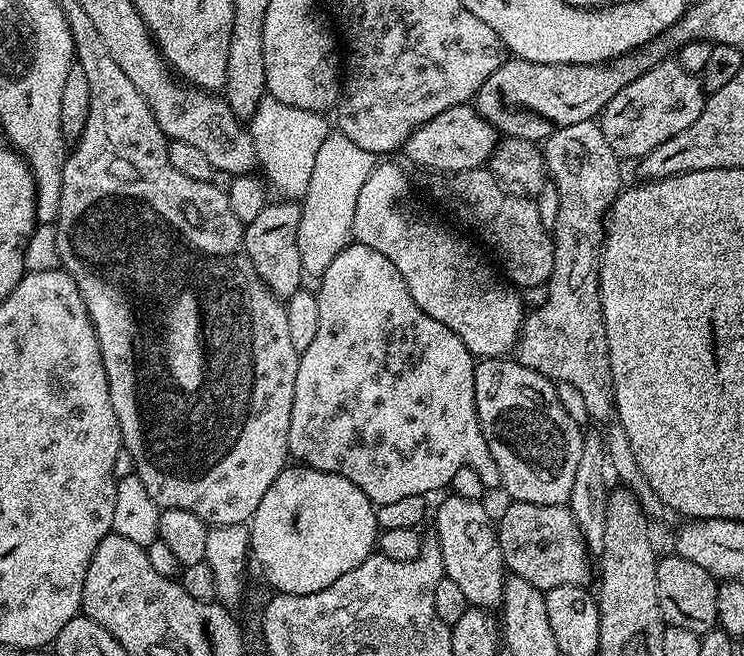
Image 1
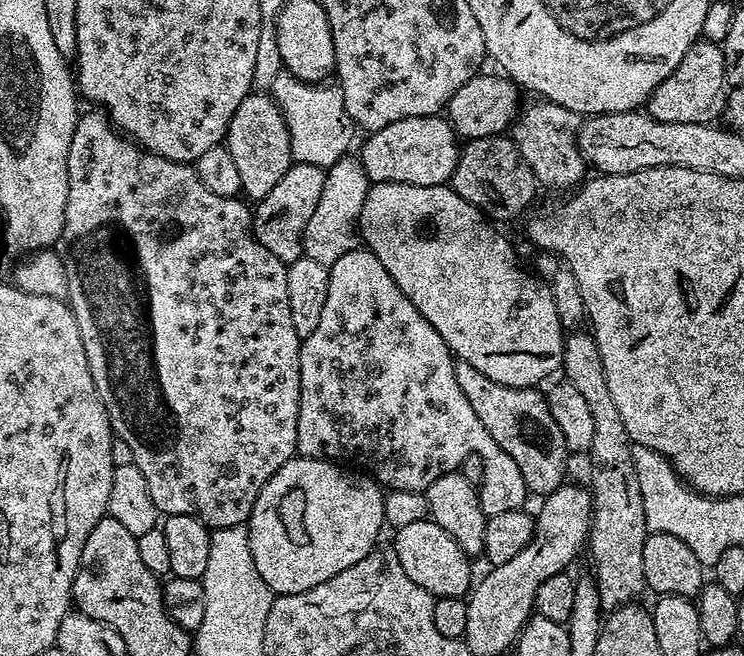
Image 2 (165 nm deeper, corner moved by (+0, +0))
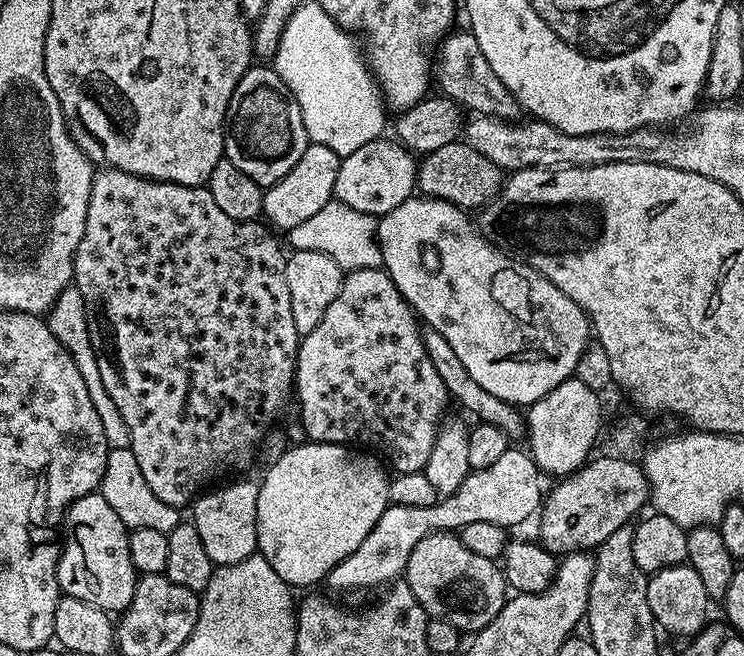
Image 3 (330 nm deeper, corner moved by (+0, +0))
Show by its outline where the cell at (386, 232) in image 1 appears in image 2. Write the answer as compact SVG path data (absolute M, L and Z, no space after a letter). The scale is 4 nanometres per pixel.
M382 182L381 184L372 184L366 194L366 202L362 202L358 236L363 247L372 252L374 258L378 258L378 262L382 262L382 266L386 266L390 278L394 278L394 282L398 282L398 290L402 290L402 294L406 294L406 298L410 298L410 302L414 302L414 306L422 314L422 318L426 318L426 322L430 322L430 326L434 326L434 330L438 330L438 334L442 334L446 346L452 351L456 360L470 362L470 366L474 366L474 370L482 370L482 374L486 374L486 378L490 378L502 386L530 388L539 385L541 383L539 380L546 379L551 372L559 373L561 371L564 362L566 329L558 318L558 309L554 306L551 287L545 281L543 284L538 277L523 272L516 265L516 254L512 250L511 242L495 227L499 228L485 213L470 202L466 202L466 198L462 198L448 184L410 186L398 182Z

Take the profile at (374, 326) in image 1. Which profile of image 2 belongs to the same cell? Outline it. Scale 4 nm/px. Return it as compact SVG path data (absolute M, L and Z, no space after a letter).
M358 246L354 250L342 254L342 258L338 258L338 262L334 262L329 267L326 302L322 309L322 318L318 321L314 334L303 337L300 346L300 409L298 410L296 451L301 456L309 456L315 460L333 462L353 460L356 463L353 465L359 466L385 489L414 490L415 492L424 492L430 486L430 482L434 482L434 478L442 478L442 474L457 471L460 463L476 452L478 458L482 458L484 467L484 478L478 485L478 491L485 517L502 514L506 510L521 510L525 507L524 499L529 499L530 496L522 473L514 463L514 458L510 458L510 454L506 454L506 450L502 450L502 446L498 446L498 442L494 442L494 438L490 438L486 426L482 426L482 422L478 422L478 414L474 414L474 406L470 406L466 394L462 394L462 390L458 387L456 360L452 351L446 346L442 334L438 334L438 330L434 330L434 326L430 326L430 322L426 322L426 318L422 318L422 314L414 306L414 302L410 302L410 298L406 298L406 294L402 294L402 290L398 290L398 282L394 282L394 278L390 278L386 266L382 266L382 262L378 262L378 258L374 258L374 254L363 246Z

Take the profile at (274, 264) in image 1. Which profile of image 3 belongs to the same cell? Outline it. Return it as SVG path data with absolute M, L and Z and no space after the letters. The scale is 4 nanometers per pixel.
M309 143L306 154L302 154L302 158L294 162L294 170L290 170L286 178L282 178L264 192L263 219L273 229L281 228L281 233L287 234L294 226L302 226L306 218L318 214L318 210L322 210L322 206L329 204L334 198L332 191L334 182L338 182L341 159L341 156L334 154L334 150L330 150L330 146Z

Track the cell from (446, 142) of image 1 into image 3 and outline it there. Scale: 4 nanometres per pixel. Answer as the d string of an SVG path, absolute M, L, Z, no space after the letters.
M395 139L371 140L366 142L366 146L358 146L354 154L341 159L338 182L334 182L332 195L362 214L379 218L394 210L394 206L402 206L402 202L409 200L417 191L417 167L417 157Z

